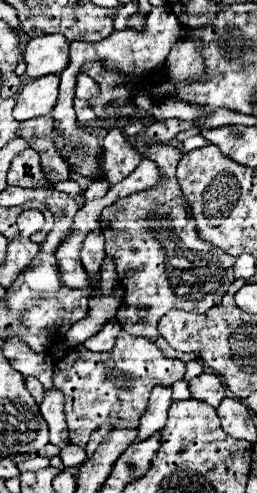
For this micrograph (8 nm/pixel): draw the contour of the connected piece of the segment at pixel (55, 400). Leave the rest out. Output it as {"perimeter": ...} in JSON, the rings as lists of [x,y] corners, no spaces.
{"perimeter":[[[53,388],[53,390],[45,392],[45,398],[39,404],[39,408],[41,408],[45,422],[49,424],[51,444],[65,448],[69,444],[69,434],[65,428],[65,416],[63,416],[63,396]]]}

